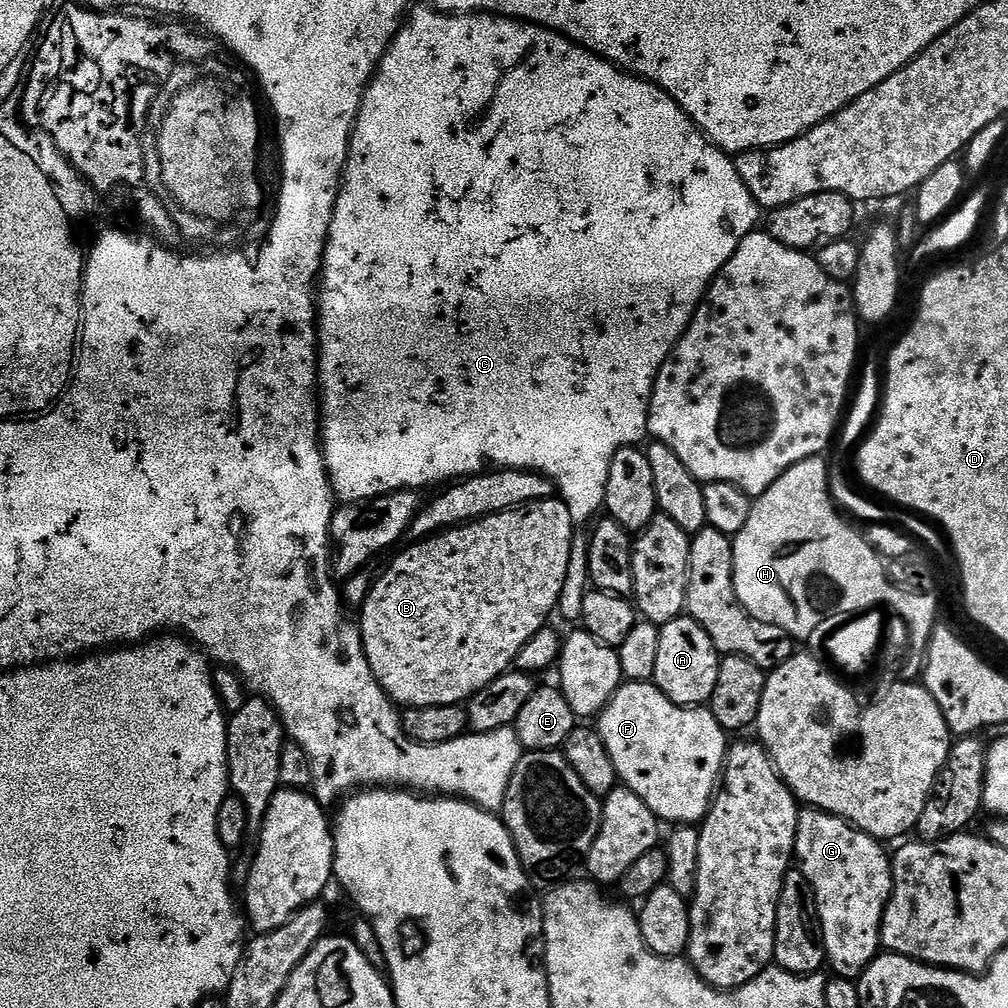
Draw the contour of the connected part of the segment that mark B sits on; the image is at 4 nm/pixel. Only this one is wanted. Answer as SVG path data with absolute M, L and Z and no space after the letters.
M559 498L540 500L529 504L527 508L515 508L512 511L496 513L493 516L482 517L472 523L450 528L437 535L431 535L419 542L409 543L405 552L397 551L388 573L377 579L366 597L363 607L358 612L358 627L364 643L366 662L370 662L370 670L374 678L382 686L392 703L404 708L421 708L422 706L446 706L447 704L463 705L472 699L472 695L482 690L490 682L504 675L516 663L516 655L534 638L538 630L542 630L557 611L562 594L562 582L566 582L566 570L574 563L572 557L572 531L574 525L570 518L570 510Z

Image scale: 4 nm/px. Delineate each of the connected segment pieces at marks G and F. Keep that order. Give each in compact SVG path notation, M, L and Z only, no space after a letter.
M805 807L800 814L798 822L798 830L796 831L796 851L794 853L795 863L798 865L798 871L804 875L806 882L810 882L812 893L816 899L816 909L818 910L818 918L820 919L820 929L824 935L824 955L827 963L832 964L832 968L837 977L840 978L858 978L868 969L872 961L876 959L881 951L880 943L880 927L884 924L884 911L888 905L888 900L892 896L892 862L889 853L884 853L885 845L881 841L875 840L873 836L866 835L865 832L858 828L852 827L847 820L843 820L841 816L831 816L829 812L822 812L819 808Z
M624 682L600 713L598 731L606 750L610 750L619 783L638 794L657 818L669 820L672 826L696 826L708 815L722 779L730 740L707 707L675 704L652 682Z

